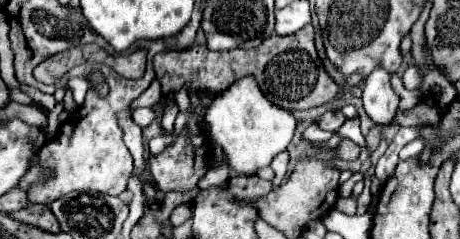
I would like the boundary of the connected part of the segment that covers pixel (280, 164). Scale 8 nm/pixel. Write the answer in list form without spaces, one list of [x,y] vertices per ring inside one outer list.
[[[283,151],[283,153],[275,155],[275,157],[273,157],[273,161],[271,161],[271,169],[275,171],[275,177],[273,177],[273,185],[275,185],[275,187],[279,187],[279,185],[281,185],[281,181],[283,181],[283,177],[285,177],[287,161],[289,161],[287,151]]]

